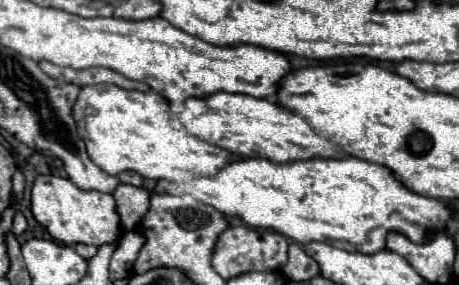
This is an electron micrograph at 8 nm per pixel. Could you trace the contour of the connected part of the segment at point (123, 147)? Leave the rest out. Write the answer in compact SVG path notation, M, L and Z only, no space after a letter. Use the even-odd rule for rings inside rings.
M114 84L84 86L74 106L78 134L86 142L86 150L96 166L106 174L134 170L142 178L154 180L194 180L194 176L214 176L222 164L236 160L234 154L206 144L186 130L172 124L168 102L156 92L122 90Z

